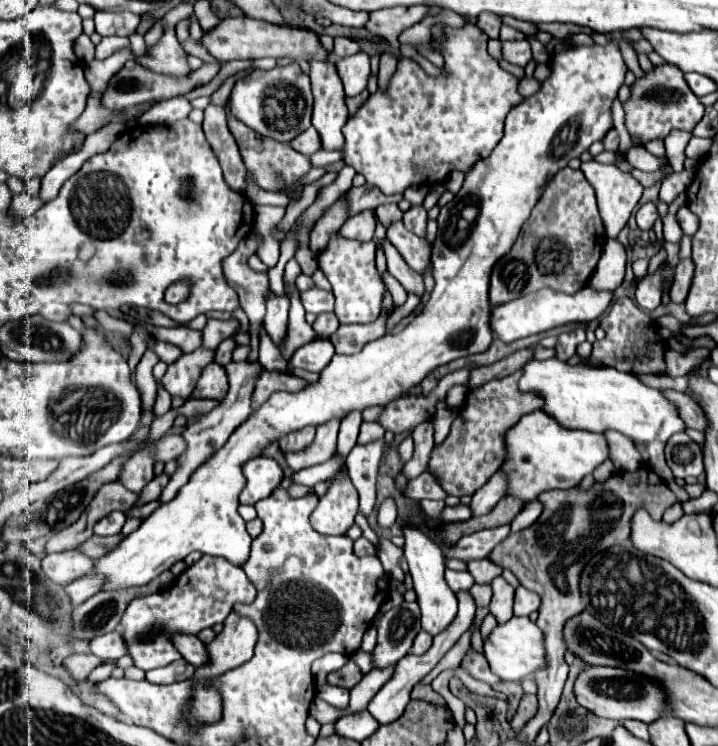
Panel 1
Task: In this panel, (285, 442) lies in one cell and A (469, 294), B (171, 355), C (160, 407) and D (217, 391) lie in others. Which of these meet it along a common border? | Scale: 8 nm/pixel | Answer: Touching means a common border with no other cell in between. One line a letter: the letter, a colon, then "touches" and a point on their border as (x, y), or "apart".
A: touches (296, 430)
B: apart
C: apart
D: apart

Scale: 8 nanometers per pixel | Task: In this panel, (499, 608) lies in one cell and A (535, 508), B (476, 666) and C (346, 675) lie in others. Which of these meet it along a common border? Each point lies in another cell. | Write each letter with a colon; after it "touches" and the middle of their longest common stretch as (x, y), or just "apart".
A: apart
B: apart
C: apart

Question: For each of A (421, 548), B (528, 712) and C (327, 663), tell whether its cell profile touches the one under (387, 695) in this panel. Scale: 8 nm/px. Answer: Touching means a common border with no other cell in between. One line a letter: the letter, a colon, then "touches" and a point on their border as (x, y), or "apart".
A: touches (454, 616)
B: apart
C: apart

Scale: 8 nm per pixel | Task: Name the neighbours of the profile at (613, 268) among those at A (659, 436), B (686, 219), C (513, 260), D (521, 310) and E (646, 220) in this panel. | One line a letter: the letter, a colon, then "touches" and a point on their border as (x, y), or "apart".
A: apart
B: apart
C: touches (598, 261)
D: touches (598, 288)
E: apart

